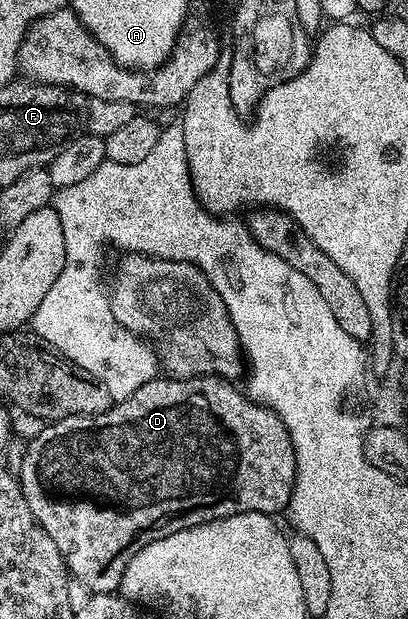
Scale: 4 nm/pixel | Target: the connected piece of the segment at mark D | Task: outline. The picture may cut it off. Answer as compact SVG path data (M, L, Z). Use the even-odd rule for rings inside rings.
M159 375L155 380L137 387L137 391L129 395L129 399L114 402L106 413L98 413L92 417L70 417L44 424L43 430L28 443L27 450L23 453L23 462L20 463L19 470L17 469L25 503L29 503L29 511L33 511L35 522L45 531L45 535L49 535L49 539L53 539L57 551L61 551L68 574L91 593L116 592L129 559L133 559L133 555L137 555L137 551L141 551L149 543L165 539L165 535L173 535L189 527L242 513L275 515L278 509L279 512L286 510L287 504L291 502L291 491L295 486L295 452L283 420L272 409L266 409L258 401L251 400L242 388L234 389L235 385L228 380L215 379L211 382L211 394L207 394L195 389L194 380Z

